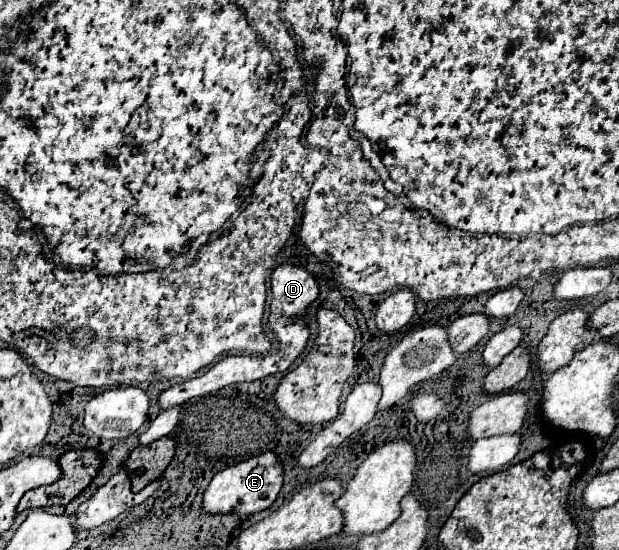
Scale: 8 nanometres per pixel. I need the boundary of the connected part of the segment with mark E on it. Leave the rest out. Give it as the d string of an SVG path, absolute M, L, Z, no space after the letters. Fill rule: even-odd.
M262 453L248 461L226 467L216 473L202 495L202 509L210 515L232 513L238 517L248 517L252 513L268 509L282 489L282 465L274 453Z

